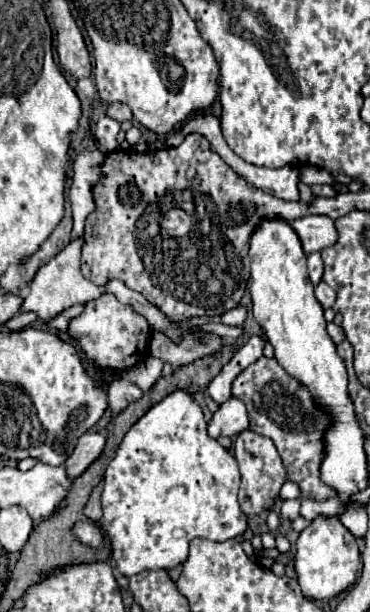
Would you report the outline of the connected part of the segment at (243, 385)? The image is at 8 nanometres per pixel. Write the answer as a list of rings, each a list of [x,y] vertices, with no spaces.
[[[260,357],[234,379],[232,397],[244,401],[250,413],[250,429],[274,441],[288,479],[300,485],[304,497],[328,499],[334,495],[334,491],[320,481],[320,463],[324,455],[322,437],[330,425],[330,417],[312,403],[304,385],[292,379],[274,359]]]

